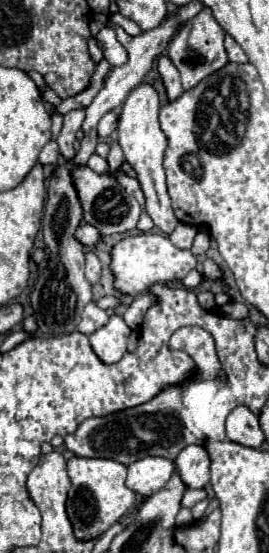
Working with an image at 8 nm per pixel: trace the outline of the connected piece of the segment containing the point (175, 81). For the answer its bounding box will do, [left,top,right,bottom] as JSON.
[159,55,183,101]

